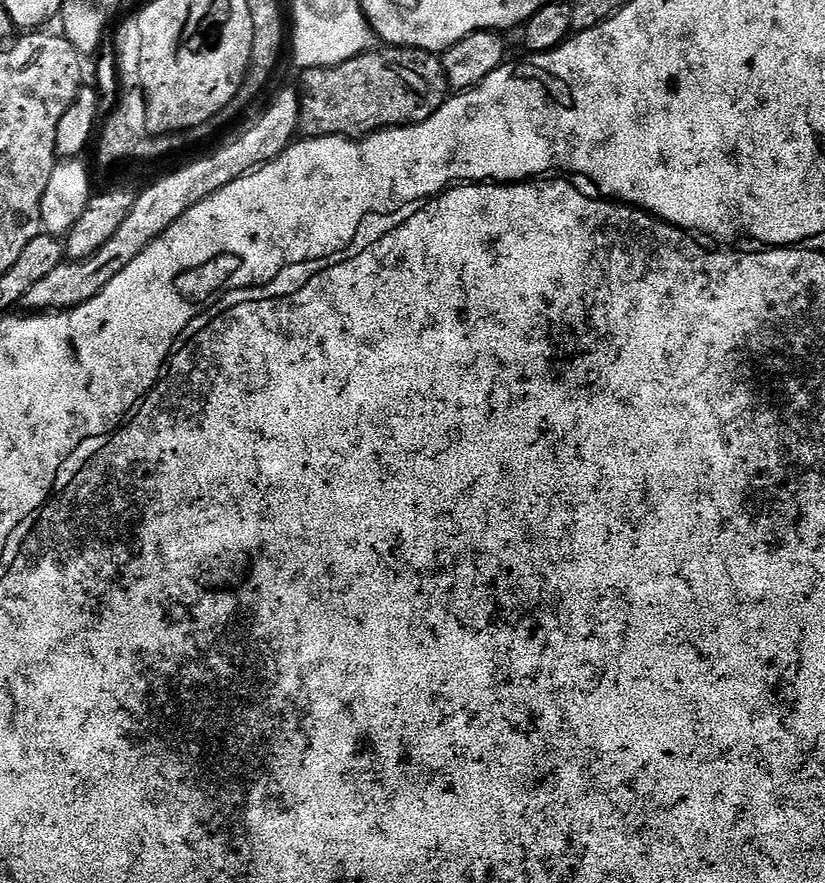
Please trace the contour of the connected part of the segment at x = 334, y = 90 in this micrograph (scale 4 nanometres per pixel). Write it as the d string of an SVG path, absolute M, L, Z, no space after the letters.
M378 48L334 66L303 69L298 91L300 132L305 137L363 138L385 128L421 124L449 99L444 61L437 53L421 48Z

